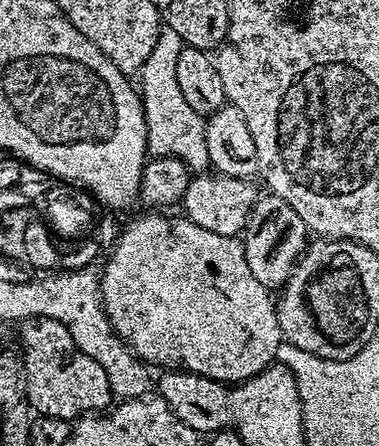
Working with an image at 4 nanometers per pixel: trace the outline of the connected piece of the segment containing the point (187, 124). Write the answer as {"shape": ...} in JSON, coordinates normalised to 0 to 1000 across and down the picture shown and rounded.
{"shape":[[[427,58],[406,114],[364,164],[367,177],[372,175],[364,193],[388,265],[388,332],[398,352],[459,350],[483,361],[504,383],[533,386],[551,374],[551,339],[544,334],[541,309],[544,269],[493,235],[470,191],[462,150],[483,105],[485,96],[470,76],[446,61]]]}

